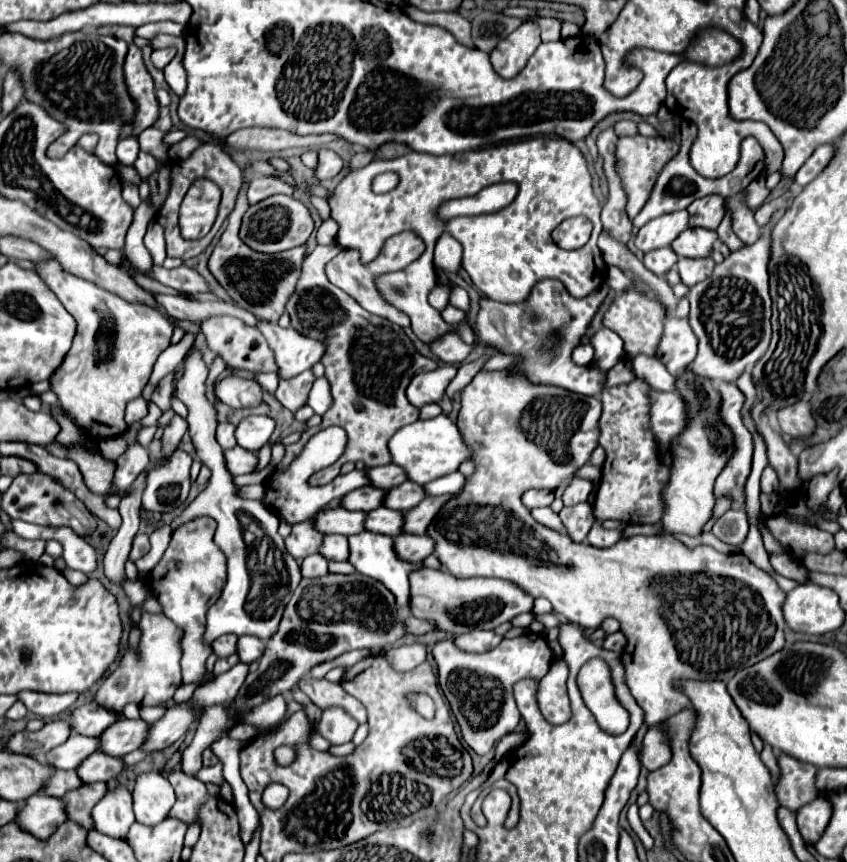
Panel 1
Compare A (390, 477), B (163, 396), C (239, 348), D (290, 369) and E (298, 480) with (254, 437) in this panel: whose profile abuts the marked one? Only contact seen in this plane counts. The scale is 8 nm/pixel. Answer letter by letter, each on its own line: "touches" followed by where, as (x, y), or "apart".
A: apart
B: apart
C: apart
D: apart
E: apart

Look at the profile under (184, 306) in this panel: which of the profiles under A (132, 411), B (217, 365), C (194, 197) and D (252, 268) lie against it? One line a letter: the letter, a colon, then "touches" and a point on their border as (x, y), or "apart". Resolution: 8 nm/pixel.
A: touches (125, 408)
B: apart
C: apart
D: touches (245, 309)

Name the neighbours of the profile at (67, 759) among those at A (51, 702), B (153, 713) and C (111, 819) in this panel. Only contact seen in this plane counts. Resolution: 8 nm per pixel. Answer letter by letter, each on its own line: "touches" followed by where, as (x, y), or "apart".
A: apart
B: apart
C: apart

